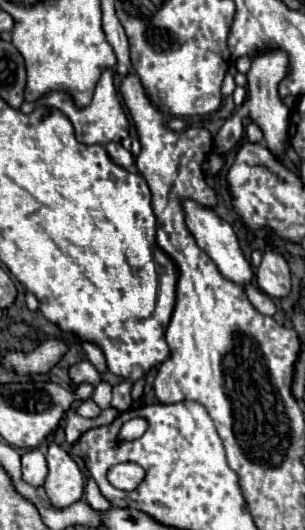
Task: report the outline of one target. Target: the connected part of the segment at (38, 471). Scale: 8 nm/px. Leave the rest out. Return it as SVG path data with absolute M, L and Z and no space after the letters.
M30 450L22 456L22 480L30 486L42 486L46 480L48 468L42 450Z

